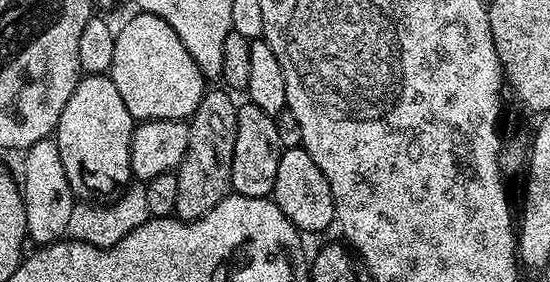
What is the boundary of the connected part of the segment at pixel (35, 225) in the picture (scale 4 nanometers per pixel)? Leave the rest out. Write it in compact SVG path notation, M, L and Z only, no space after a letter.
M49 137L30 145L23 152L24 179L22 194L26 209L27 238L33 244L59 243L67 236L67 225L74 204L70 181L66 181L66 169L62 169L62 153L58 153L55 138Z

